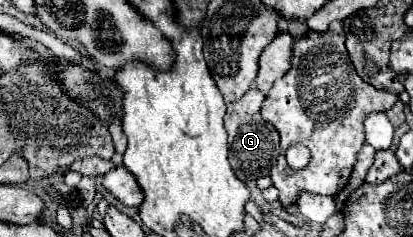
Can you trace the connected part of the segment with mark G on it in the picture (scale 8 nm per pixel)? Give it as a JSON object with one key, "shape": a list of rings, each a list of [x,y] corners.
{"shape":[[[251,88],[237,104],[227,106],[225,114],[225,128],[229,134],[229,162],[243,182],[255,182],[261,176],[269,176],[273,164],[277,162],[277,156],[281,154],[279,148],[279,134],[273,124],[263,120],[259,108],[265,100],[265,94],[257,88]]]}

